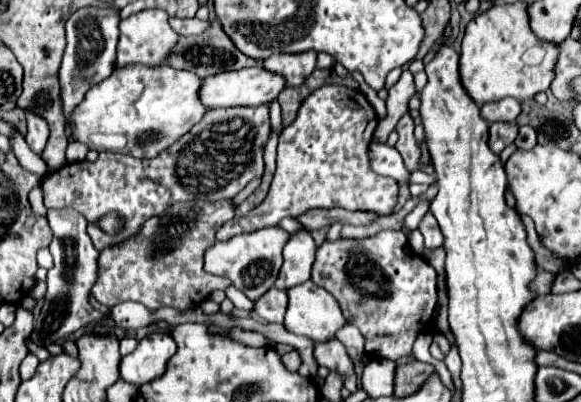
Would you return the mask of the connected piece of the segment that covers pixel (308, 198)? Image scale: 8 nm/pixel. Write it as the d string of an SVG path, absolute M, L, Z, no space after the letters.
M322 85L314 93L306 97L302 103L296 119L282 131L280 143L278 143L278 157L276 157L276 173L270 185L270 191L266 199L248 215L234 217L226 221L218 233L218 241L228 241L230 237L246 231L256 231L262 227L276 225L284 217L298 217L314 207L342 207L350 211L370 211L376 215L390 215L394 213L394 207L398 203L398 183L392 177L378 175L370 169L370 157L368 147L374 135L378 123L378 115L374 107L368 103L368 99L356 91L348 89L344 85Z

